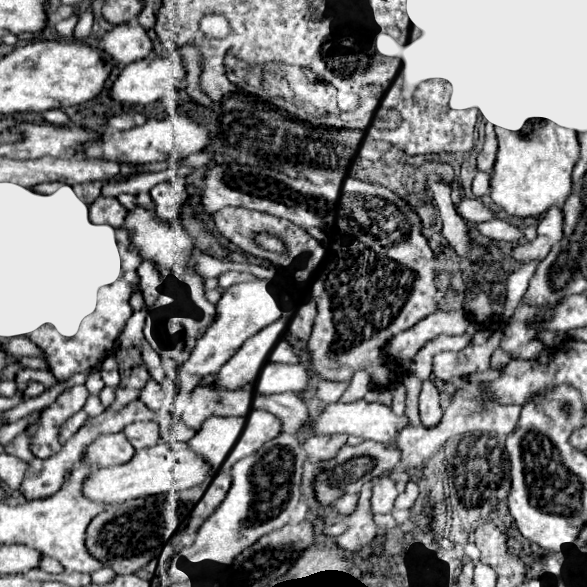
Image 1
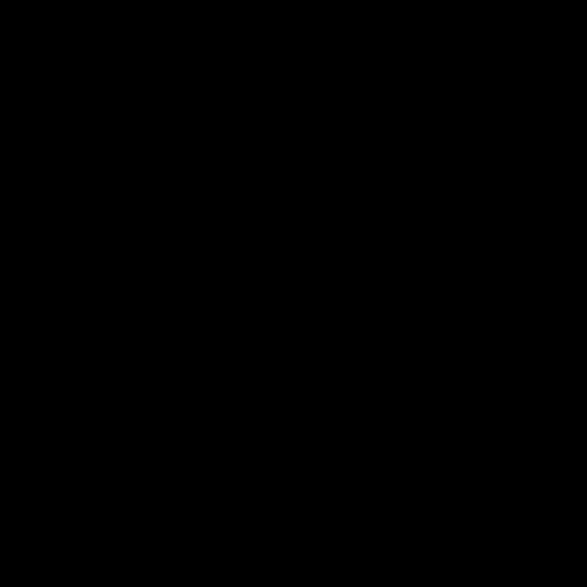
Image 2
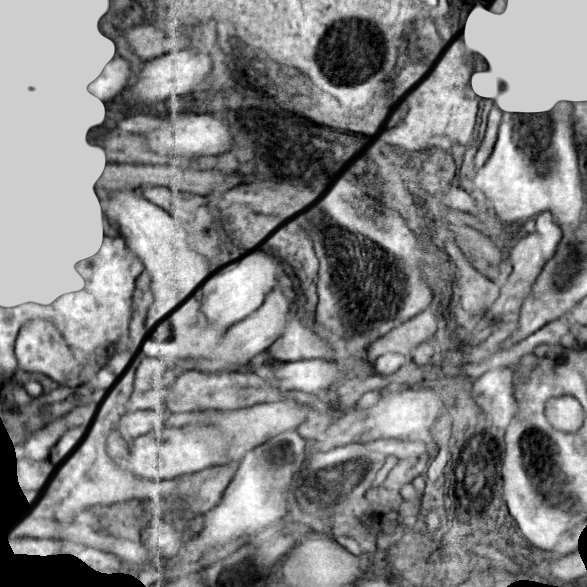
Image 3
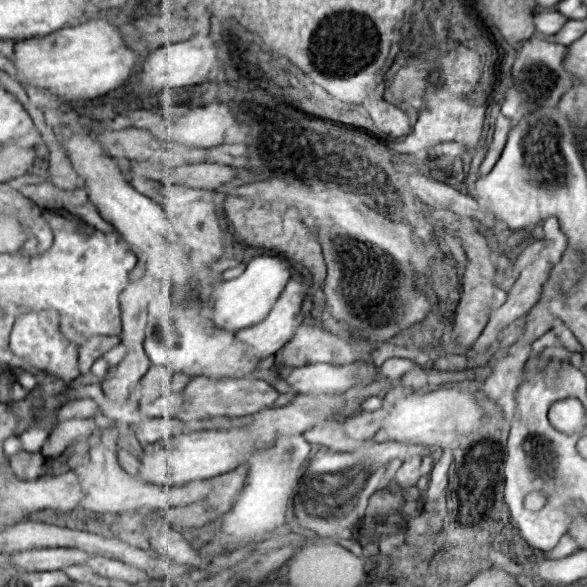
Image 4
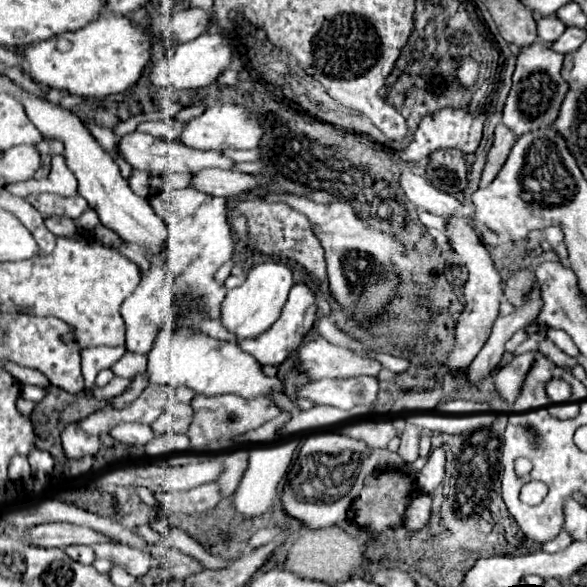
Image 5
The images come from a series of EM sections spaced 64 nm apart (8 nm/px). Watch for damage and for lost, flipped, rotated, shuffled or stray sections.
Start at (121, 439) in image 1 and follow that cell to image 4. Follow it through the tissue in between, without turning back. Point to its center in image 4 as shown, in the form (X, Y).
(131, 464)

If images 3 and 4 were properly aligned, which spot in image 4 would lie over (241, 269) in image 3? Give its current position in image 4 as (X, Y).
(248, 275)

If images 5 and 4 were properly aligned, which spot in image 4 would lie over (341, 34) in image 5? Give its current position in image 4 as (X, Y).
(340, 31)

